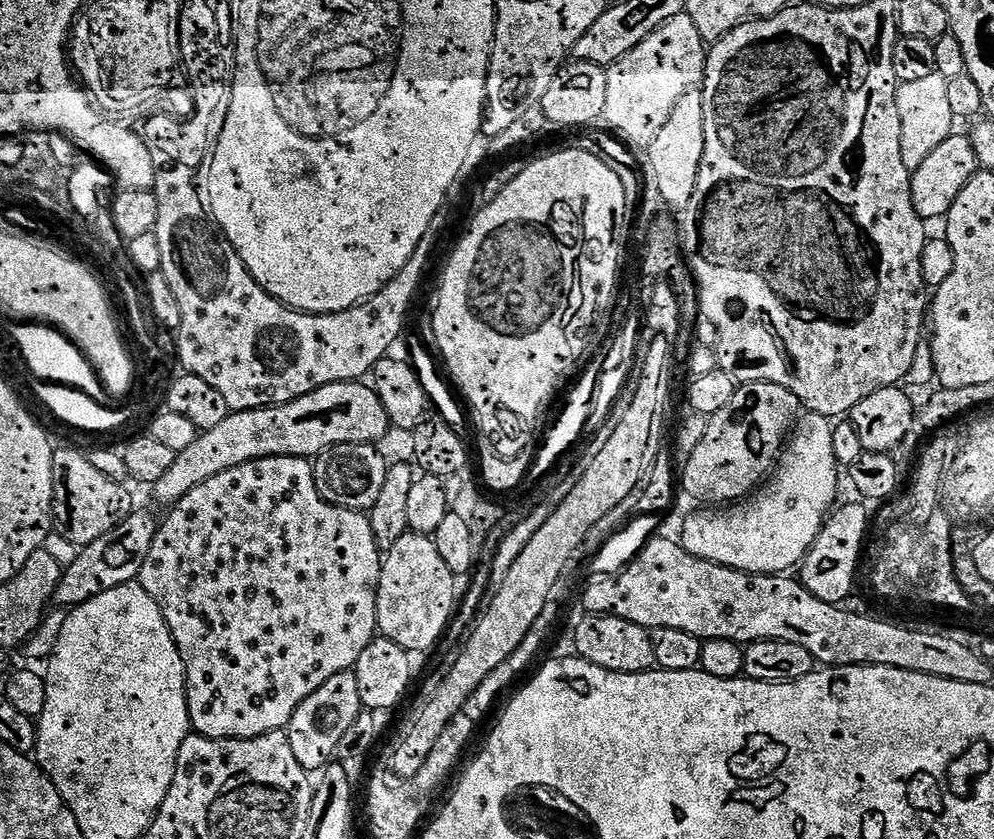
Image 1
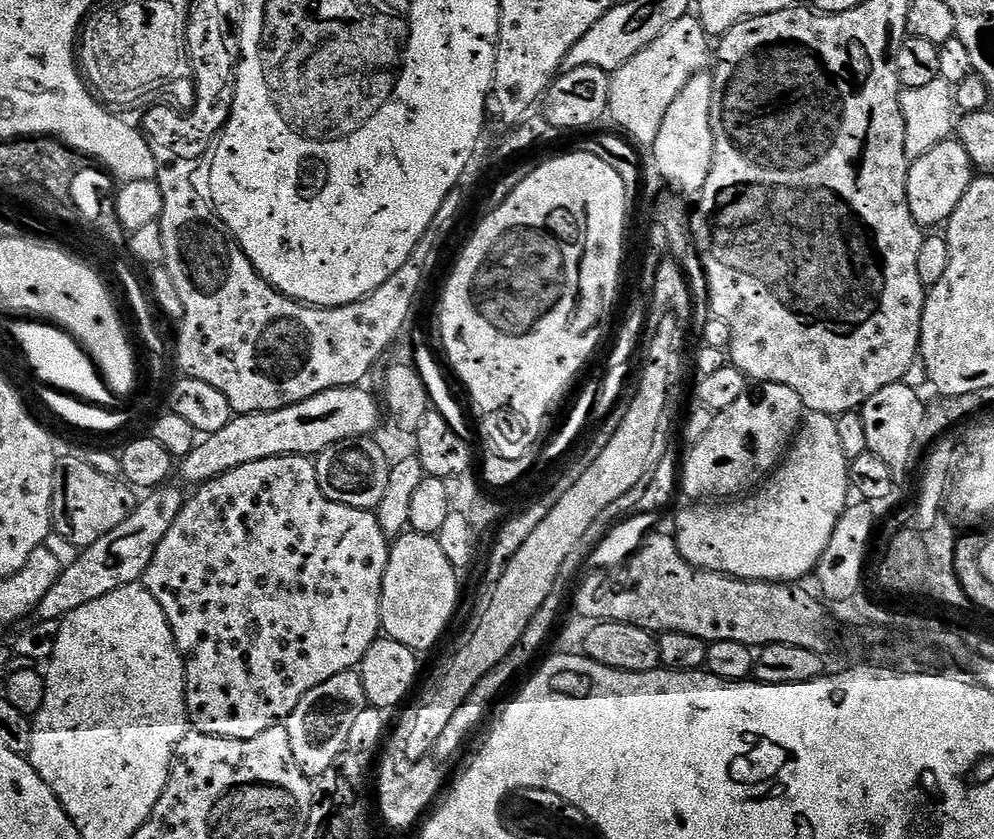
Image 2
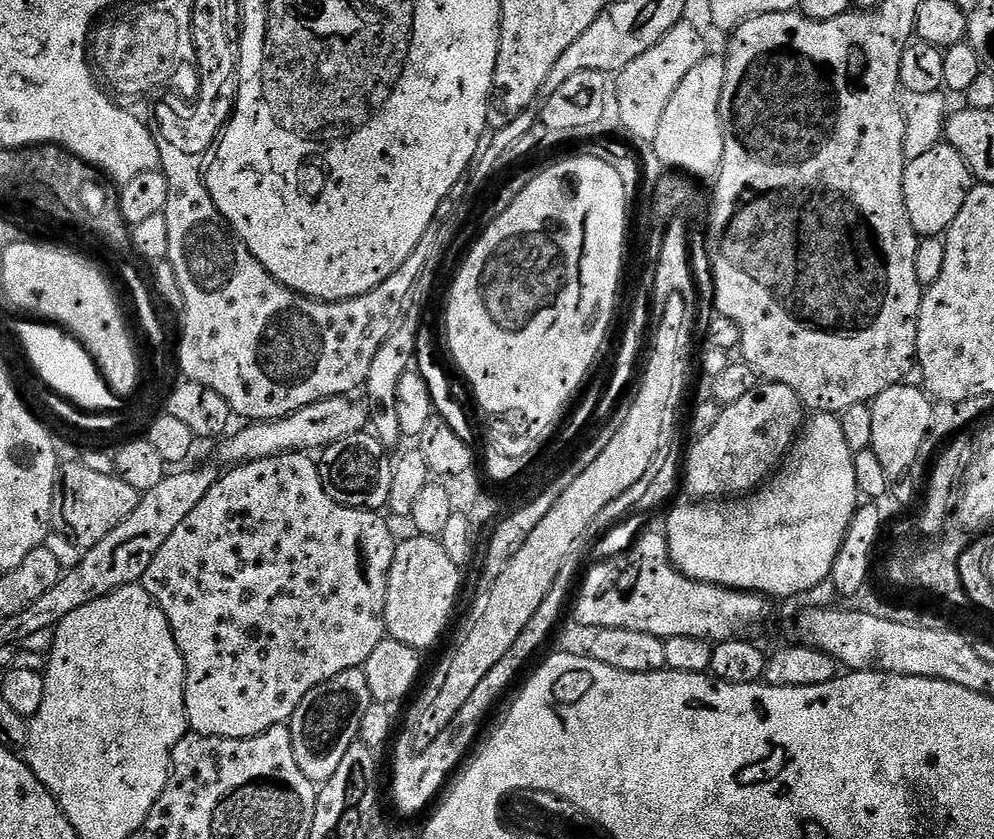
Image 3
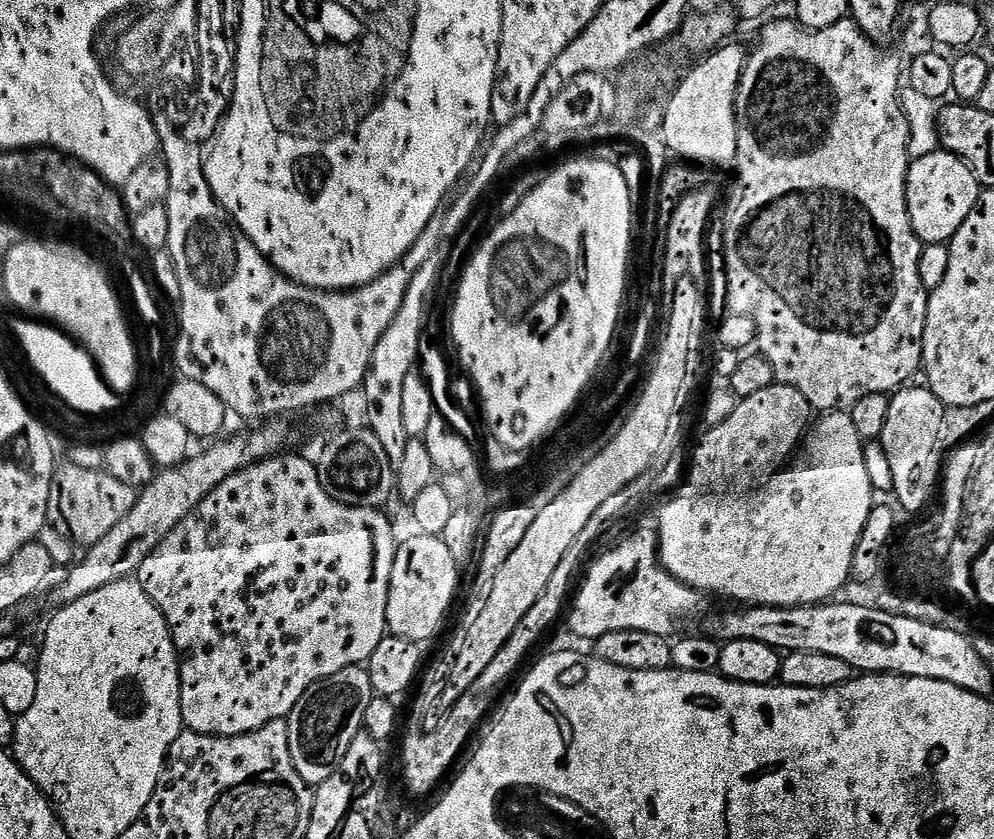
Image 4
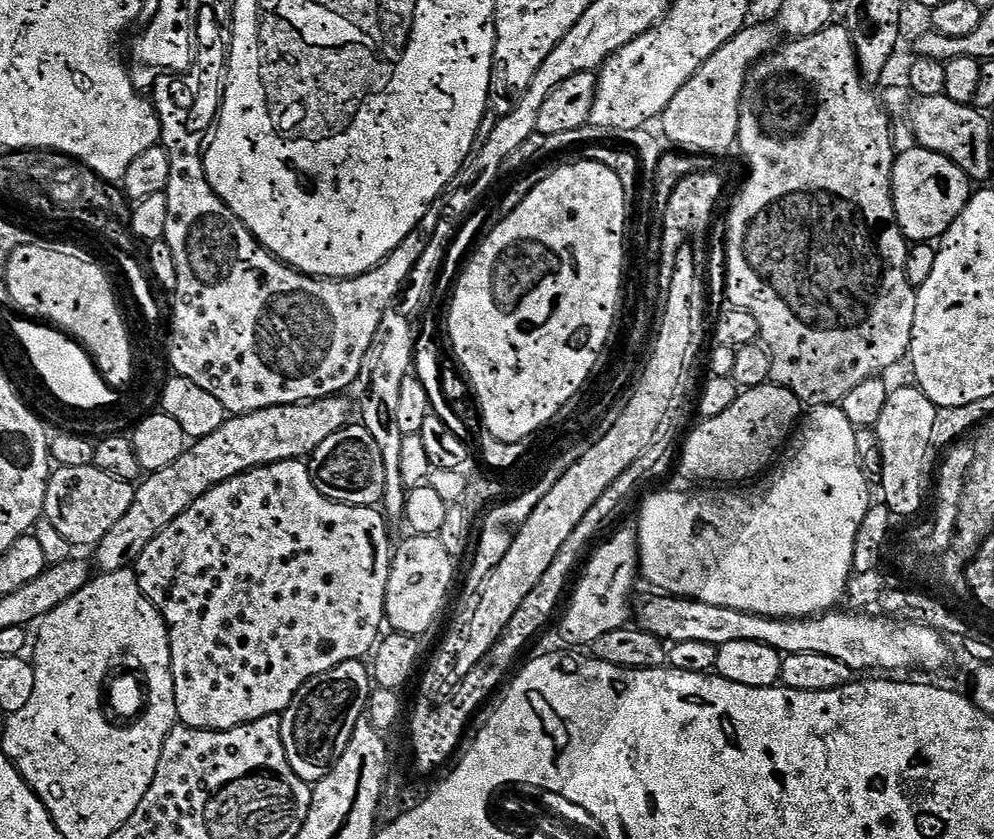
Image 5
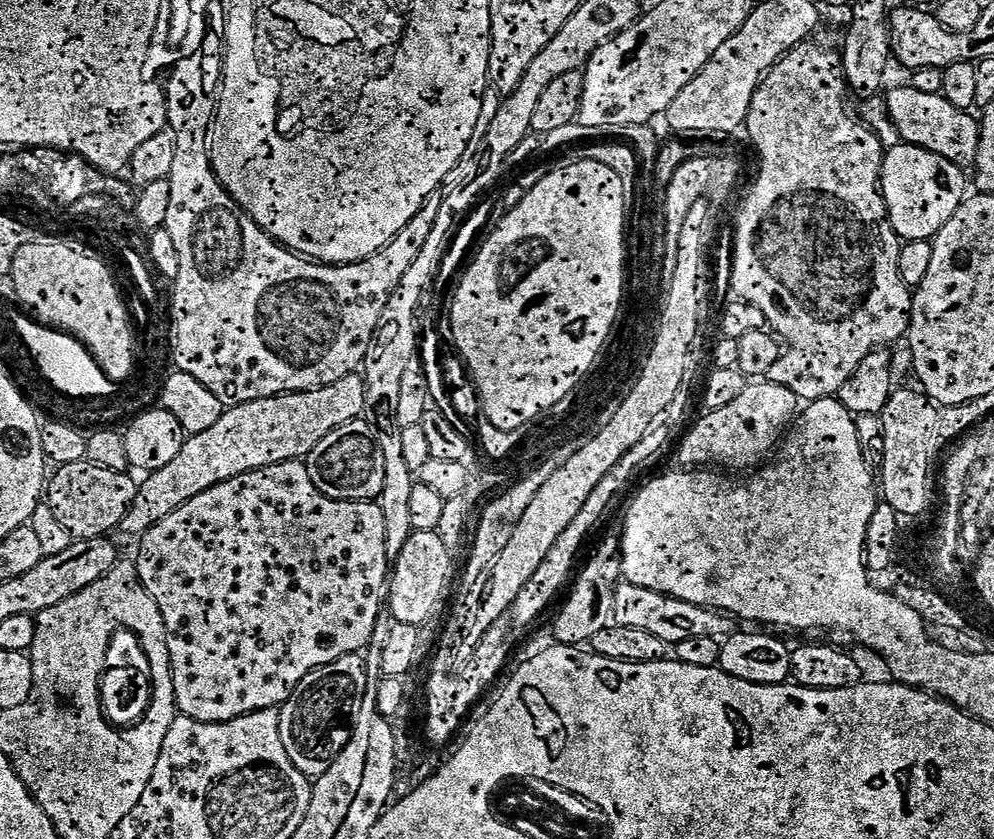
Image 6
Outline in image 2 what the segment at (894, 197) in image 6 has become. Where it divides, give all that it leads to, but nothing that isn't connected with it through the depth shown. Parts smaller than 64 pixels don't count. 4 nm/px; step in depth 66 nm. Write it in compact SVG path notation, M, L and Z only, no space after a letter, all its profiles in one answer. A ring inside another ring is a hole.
M947 138L938 142L926 154L913 159L908 166L906 178L906 198L910 214L921 229L932 230L935 224L947 225L949 218L958 210L958 202L966 194L974 179L974 169L970 154L960 145L959 139Z

